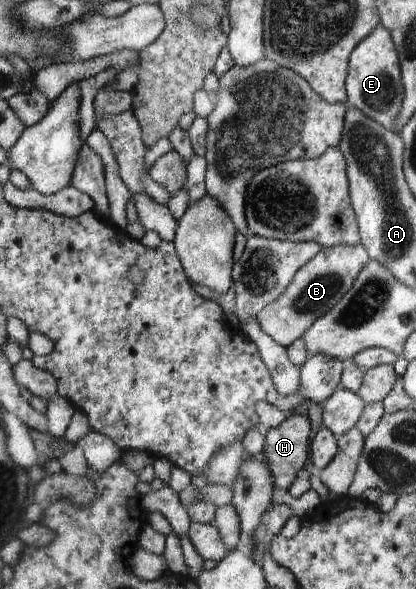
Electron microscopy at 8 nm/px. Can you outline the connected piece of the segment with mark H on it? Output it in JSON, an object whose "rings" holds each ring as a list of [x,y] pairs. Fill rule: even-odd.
{"rings":[[[294,415],[282,421],[277,427],[272,426],[264,432],[264,448],[262,458],[269,467],[271,479],[275,487],[288,491],[296,480],[298,471],[304,468],[308,458],[308,438],[310,438],[310,423],[307,416]]]}

